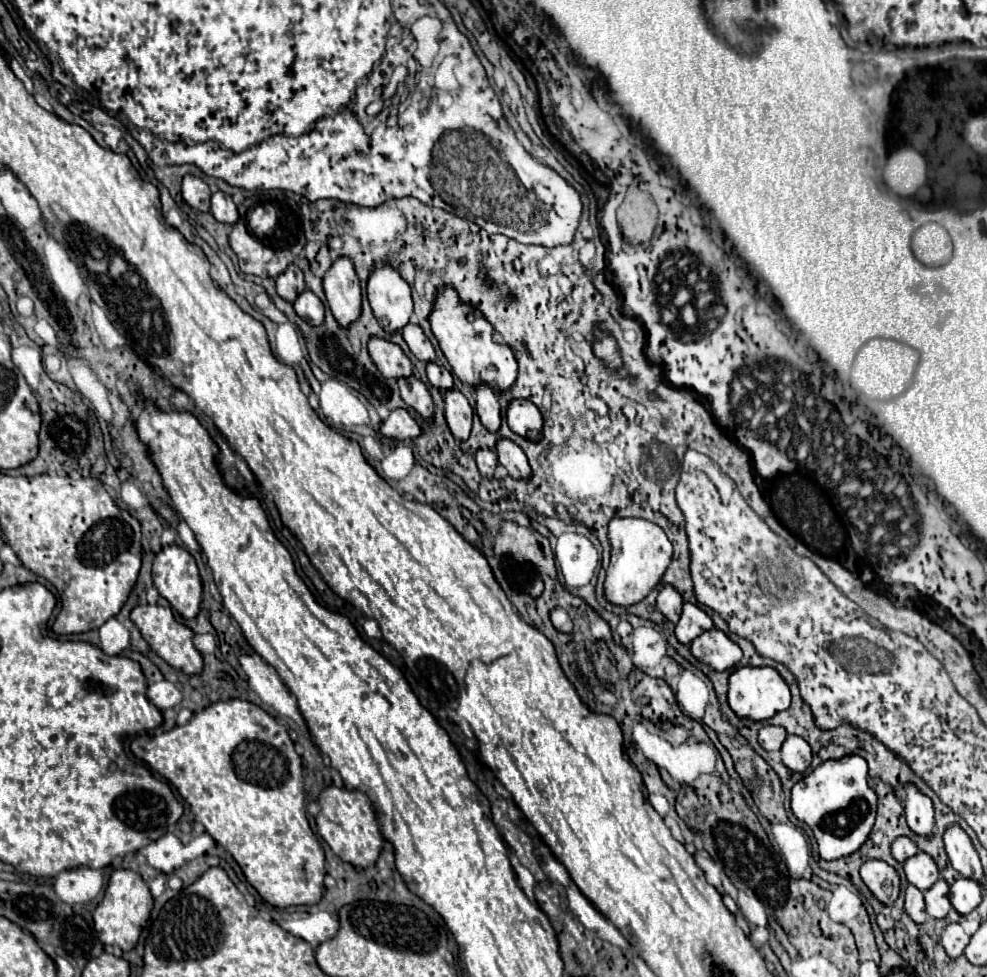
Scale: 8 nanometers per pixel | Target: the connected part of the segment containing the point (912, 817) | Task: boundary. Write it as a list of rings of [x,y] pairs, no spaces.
[[[913,784],[905,786],[905,814],[907,814],[907,826],[915,834],[919,834],[919,836],[933,834],[933,830],[935,830],[933,804]]]

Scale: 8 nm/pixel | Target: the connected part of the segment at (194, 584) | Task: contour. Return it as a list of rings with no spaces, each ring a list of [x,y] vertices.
[[[171,544],[165,546],[153,560],[153,584],[157,588],[157,592],[169,600],[171,608],[179,612],[181,618],[191,620],[197,616],[199,608],[201,608],[201,578],[199,578],[199,570],[195,564],[195,558],[181,546]]]

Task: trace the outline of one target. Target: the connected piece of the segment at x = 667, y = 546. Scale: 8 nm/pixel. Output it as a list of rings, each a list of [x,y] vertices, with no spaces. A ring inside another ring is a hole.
[[[613,518],[607,526],[611,542],[611,564],[605,578],[605,598],[615,606],[631,606],[641,602],[663,578],[671,564],[673,546],[665,532],[643,518]]]

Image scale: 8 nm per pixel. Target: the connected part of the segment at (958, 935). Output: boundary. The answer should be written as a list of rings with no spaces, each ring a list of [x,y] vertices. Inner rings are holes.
[[[949,924],[941,936],[941,944],[947,952],[949,958],[959,958],[965,950],[965,946],[969,944],[969,936],[963,932],[961,924]]]

